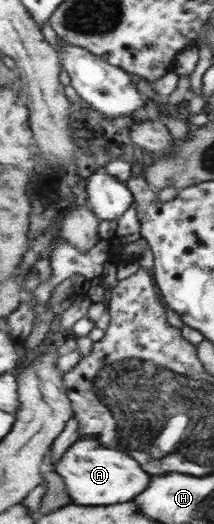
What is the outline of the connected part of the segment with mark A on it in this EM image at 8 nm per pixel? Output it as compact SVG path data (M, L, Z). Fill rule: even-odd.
M98 435L81 437L58 462L55 471L67 482L67 490L77 504L83 506L107 506L119 502L131 502L149 488L151 476L141 464L125 452L105 450Z

